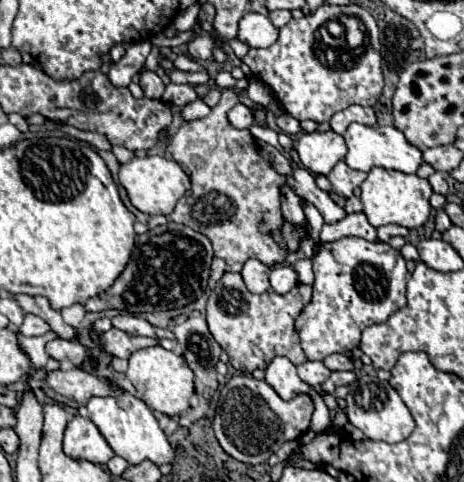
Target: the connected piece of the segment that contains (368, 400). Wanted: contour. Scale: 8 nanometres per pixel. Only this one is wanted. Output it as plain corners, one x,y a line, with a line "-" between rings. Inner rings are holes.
360,376
356,382
350,384
350,392
346,396
346,414
348,420
360,428
366,438
370,440
382,440
388,444
402,442
406,436
412,434
414,430
414,420
398,392
386,382
376,376

